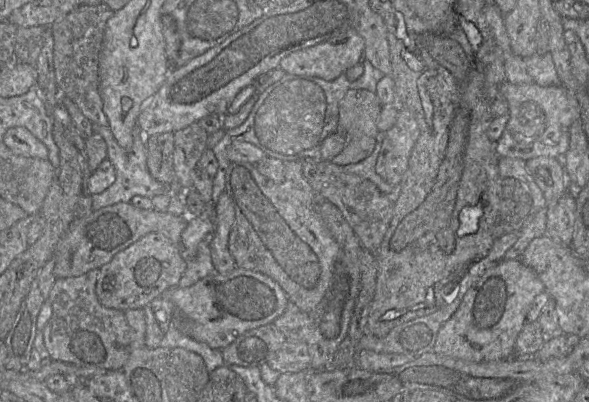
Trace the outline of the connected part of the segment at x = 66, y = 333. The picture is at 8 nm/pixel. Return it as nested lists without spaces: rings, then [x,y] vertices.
[[[92,269],[77,277],[57,278],[48,297],[53,313],[43,329],[44,343],[53,361],[83,367],[99,367],[106,371],[122,370],[129,358],[131,327],[124,311],[105,307],[99,302],[96,295],[99,271],[100,269]]]

